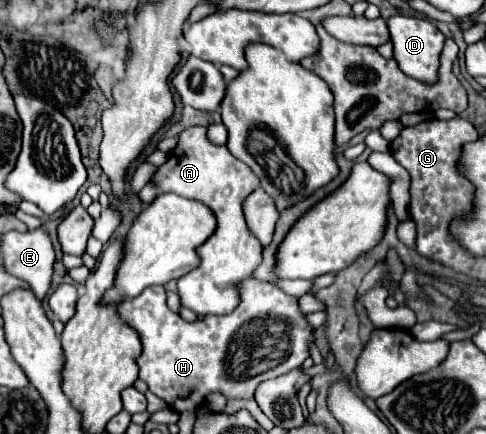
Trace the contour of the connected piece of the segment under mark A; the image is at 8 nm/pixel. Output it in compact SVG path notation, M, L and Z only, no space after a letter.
M190 125L180 131L178 145L168 155L168 161L152 175L150 183L158 189L158 193L176 193L180 197L200 201L216 215L216 231L196 249L200 265L178 279L178 293L182 305L192 309L196 315L226 315L238 305L238 281L250 277L262 259L262 245L248 229L244 217L244 201L260 185L260 181L246 163L238 161L228 151L228 147L212 145L206 133L208 129L200 125Z

